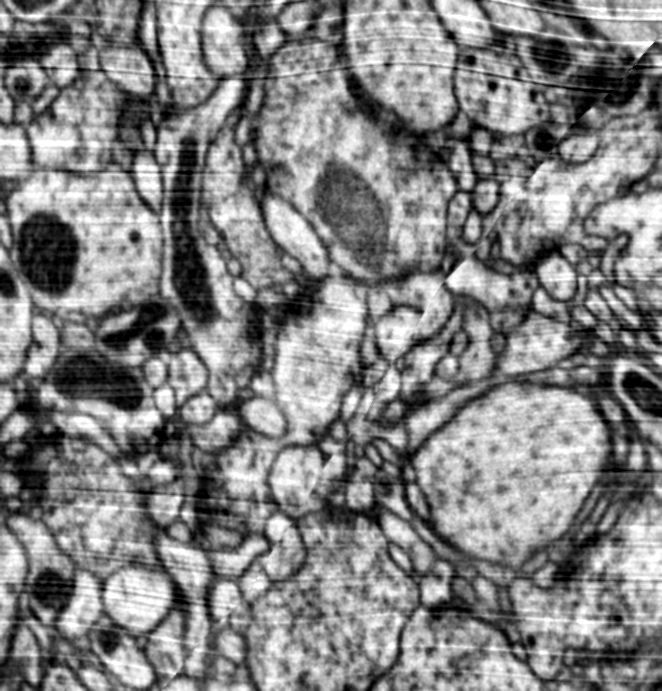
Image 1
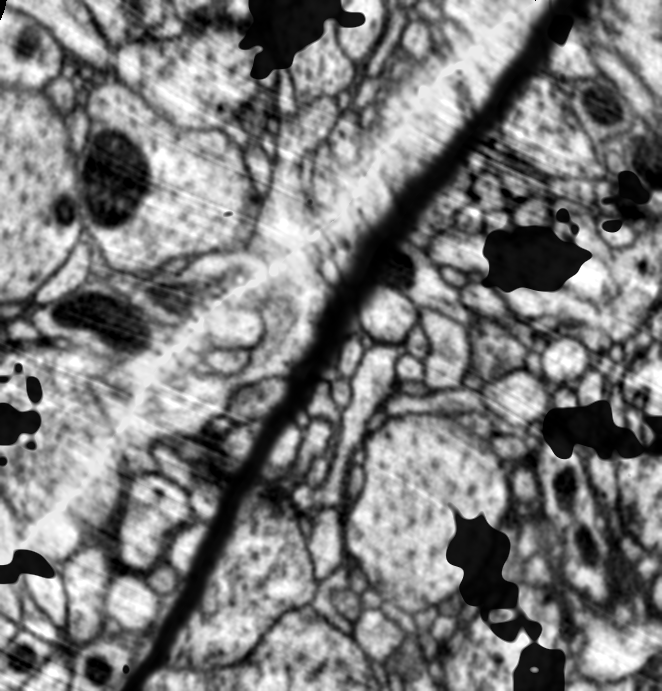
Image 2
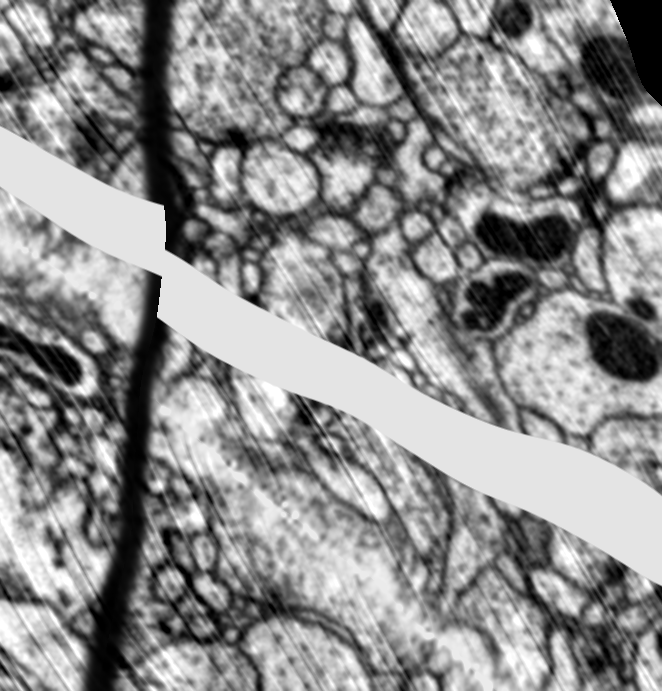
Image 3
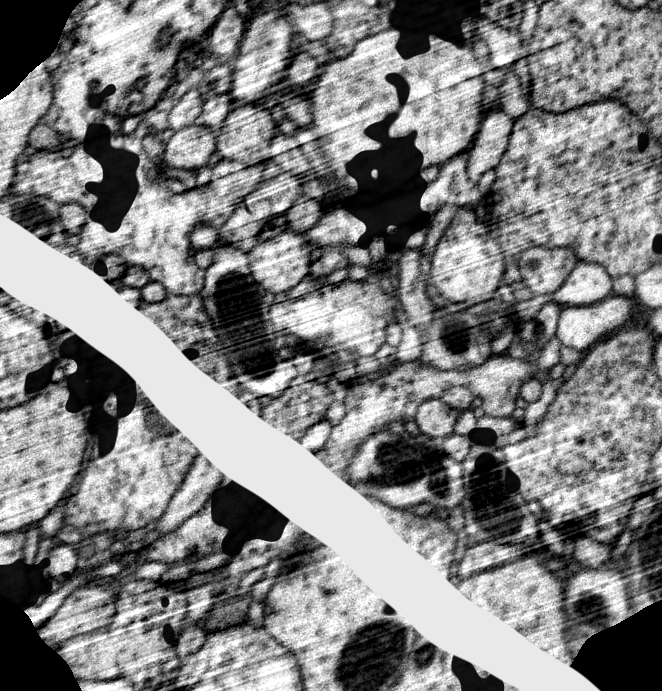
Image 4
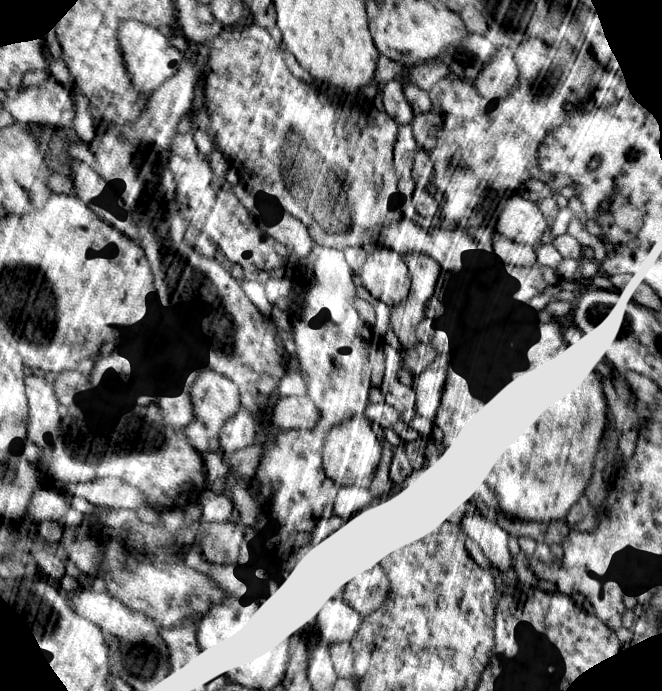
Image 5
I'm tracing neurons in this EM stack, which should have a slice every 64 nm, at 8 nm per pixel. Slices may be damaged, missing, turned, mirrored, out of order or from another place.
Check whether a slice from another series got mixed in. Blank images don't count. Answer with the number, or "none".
none

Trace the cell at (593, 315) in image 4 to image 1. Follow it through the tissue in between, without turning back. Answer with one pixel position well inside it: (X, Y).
(190, 569)

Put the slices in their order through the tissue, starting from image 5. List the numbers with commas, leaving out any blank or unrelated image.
5, 1, 3, 2, 4

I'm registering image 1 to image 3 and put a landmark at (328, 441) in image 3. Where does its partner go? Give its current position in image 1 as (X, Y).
(296, 267)

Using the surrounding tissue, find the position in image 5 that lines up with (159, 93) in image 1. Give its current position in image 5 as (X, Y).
(87, 120)

